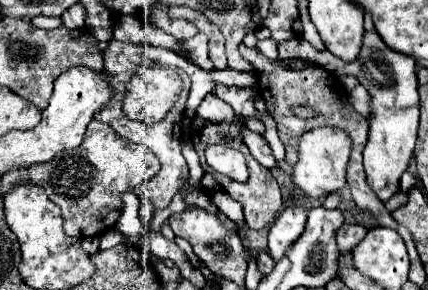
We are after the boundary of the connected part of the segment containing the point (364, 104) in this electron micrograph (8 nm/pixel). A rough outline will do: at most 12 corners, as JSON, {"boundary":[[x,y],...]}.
{"boundary":[[365,86],[349,92],[349,102],[365,118],[371,116],[369,92]]}

